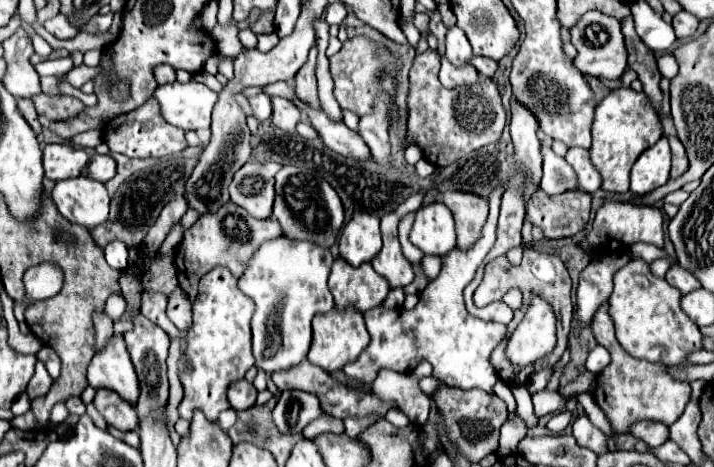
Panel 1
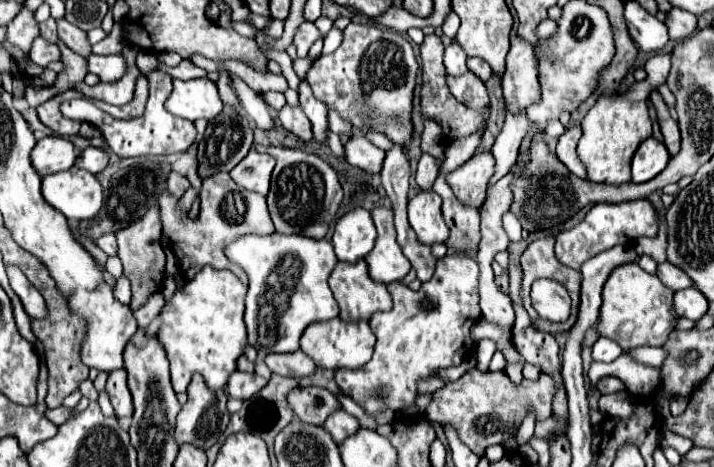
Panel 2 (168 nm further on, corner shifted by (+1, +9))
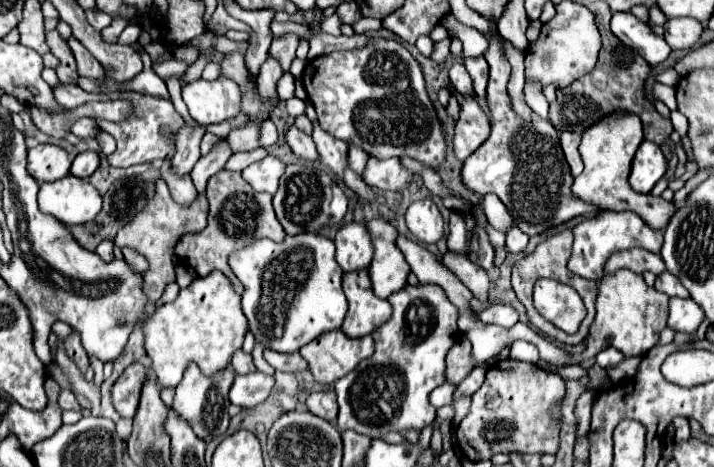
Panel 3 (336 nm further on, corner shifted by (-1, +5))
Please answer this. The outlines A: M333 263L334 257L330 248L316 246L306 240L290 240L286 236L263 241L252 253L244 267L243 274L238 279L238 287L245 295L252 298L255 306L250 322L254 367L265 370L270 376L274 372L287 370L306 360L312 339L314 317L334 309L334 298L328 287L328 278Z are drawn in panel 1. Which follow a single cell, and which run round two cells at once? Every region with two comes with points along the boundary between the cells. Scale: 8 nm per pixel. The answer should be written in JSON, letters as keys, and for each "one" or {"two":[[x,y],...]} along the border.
{"A":"one"}

